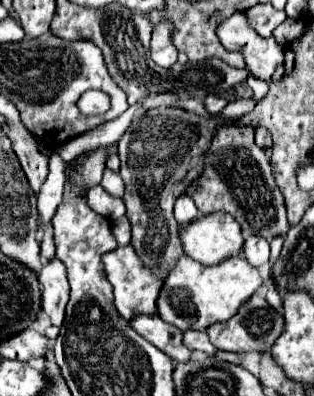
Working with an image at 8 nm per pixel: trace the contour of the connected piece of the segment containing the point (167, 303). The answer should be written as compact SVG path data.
M183 254L163 282L157 298L157 312L165 322L177 326L179 330L205 330L215 322L231 318L231 314L239 310L239 306L261 286L261 282L263 278L259 270L241 256L225 258L215 266L203 266Z

